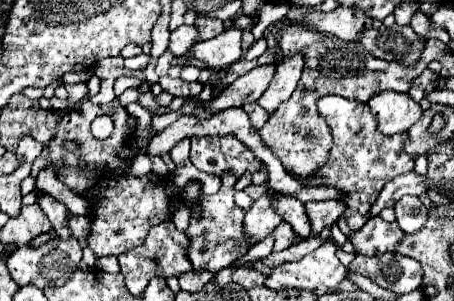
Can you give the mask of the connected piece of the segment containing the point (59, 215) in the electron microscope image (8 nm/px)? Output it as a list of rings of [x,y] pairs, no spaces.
[[[49,194],[37,196],[37,204],[39,204],[39,206],[43,208],[43,212],[49,216],[55,234],[57,234],[59,238],[67,240],[71,234],[69,234],[69,230],[67,230],[67,208],[65,208],[65,204],[59,202],[59,200],[55,200],[55,198],[49,196]]]

